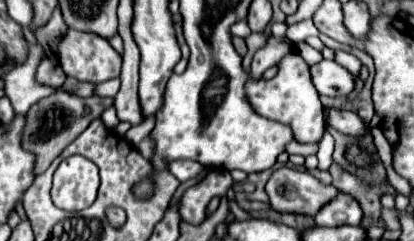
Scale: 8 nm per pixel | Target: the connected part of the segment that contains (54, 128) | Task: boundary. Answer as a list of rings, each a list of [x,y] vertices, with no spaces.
[[[56,90],[54,94],[38,100],[28,112],[26,112],[26,132],[22,132],[22,148],[30,148],[34,152],[34,176],[42,174],[50,162],[74,140],[78,134],[88,128],[88,124],[100,114],[112,106],[112,98],[100,98],[100,96],[88,96],[80,98],[76,94],[68,94],[64,90]]]

